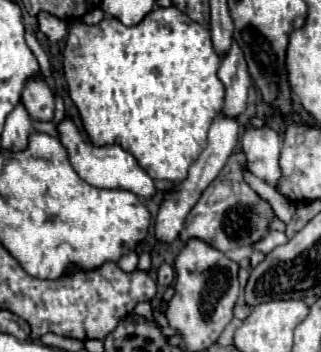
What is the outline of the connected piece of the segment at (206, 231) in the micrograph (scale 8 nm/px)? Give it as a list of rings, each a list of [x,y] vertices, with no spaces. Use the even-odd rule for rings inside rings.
[[[234,152],[220,176],[206,188],[198,204],[190,210],[186,218],[186,228],[180,234],[180,240],[186,242],[190,238],[200,238],[208,242],[210,246],[228,252],[236,248],[248,248],[260,242],[268,230],[270,230],[270,220],[274,218],[274,210],[268,200],[260,198],[246,182],[244,182],[244,168],[246,168],[246,156],[242,152]],[[214,184],[230,184],[230,192],[226,196],[216,196],[216,186]]]

